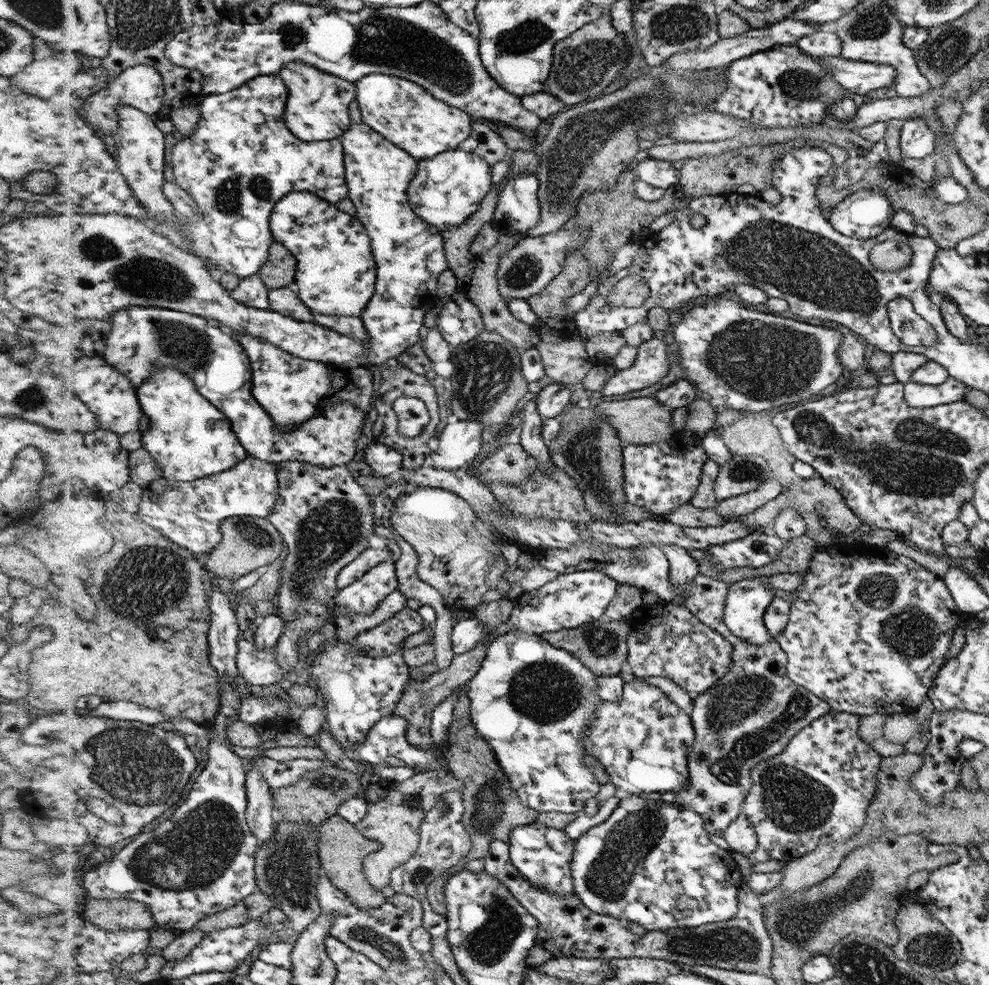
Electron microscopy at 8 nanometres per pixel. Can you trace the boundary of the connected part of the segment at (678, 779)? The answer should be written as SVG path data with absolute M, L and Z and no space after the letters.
M642 679L623 684L622 698L616 702L604 700L598 705L595 716L590 719L585 742L586 754L596 758L611 775L611 783L626 794L650 792L675 792L687 789L688 754L694 744L694 729L691 717L684 713L666 694L650 686Z

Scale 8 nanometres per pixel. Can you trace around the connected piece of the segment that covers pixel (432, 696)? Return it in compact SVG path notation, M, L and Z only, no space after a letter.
M480 645L472 651L462 655L455 655L452 662L436 674L426 676L418 682L408 683L408 688L404 688L404 696L399 700L396 716L404 716L408 720L408 742L415 748L426 750L432 753L437 750L437 745L431 737L431 714L435 708L442 704L448 696L451 696L461 685L468 684L476 675L484 660L487 658L488 645Z

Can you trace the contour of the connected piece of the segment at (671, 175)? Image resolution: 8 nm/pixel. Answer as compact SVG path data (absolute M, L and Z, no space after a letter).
M647 158L642 162L633 164L633 167L640 181L656 188L663 188L668 192L675 189L675 185L679 182L672 162L666 162L666 160Z

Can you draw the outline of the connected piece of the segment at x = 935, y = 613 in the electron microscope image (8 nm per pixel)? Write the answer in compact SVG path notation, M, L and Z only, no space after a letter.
M864 542L832 544L822 550L814 550L809 568L803 574L803 583L789 594L791 598L790 619L781 632L777 642L787 652L787 673L791 680L804 688L811 690L816 696L823 698L831 705L832 710L850 712L866 716L871 714L913 713L927 698L928 692L934 686L940 666L944 664L946 652L952 644L954 628L958 624L959 605L955 603L950 589L945 581L934 570L927 569L919 562L901 554L896 554L885 547L868 546Z

